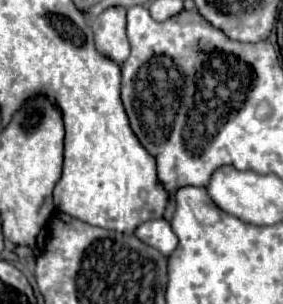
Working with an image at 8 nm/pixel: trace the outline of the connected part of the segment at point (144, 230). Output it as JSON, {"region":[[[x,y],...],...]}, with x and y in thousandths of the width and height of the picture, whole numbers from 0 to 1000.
{"region":[[[583,720],[512,727],[470,766],[477,766],[484,786],[548,813],[576,839],[597,839],[625,813],[625,780],[618,780],[618,766],[604,760],[604,740]]]}

